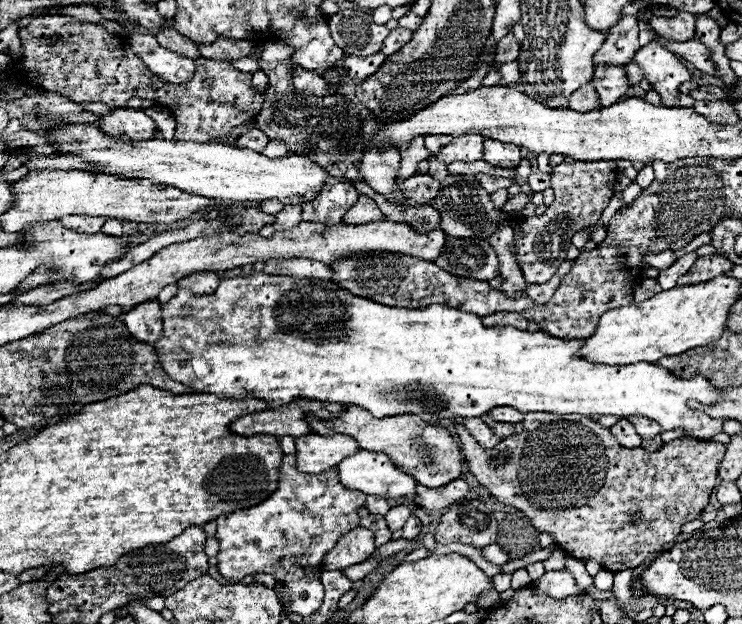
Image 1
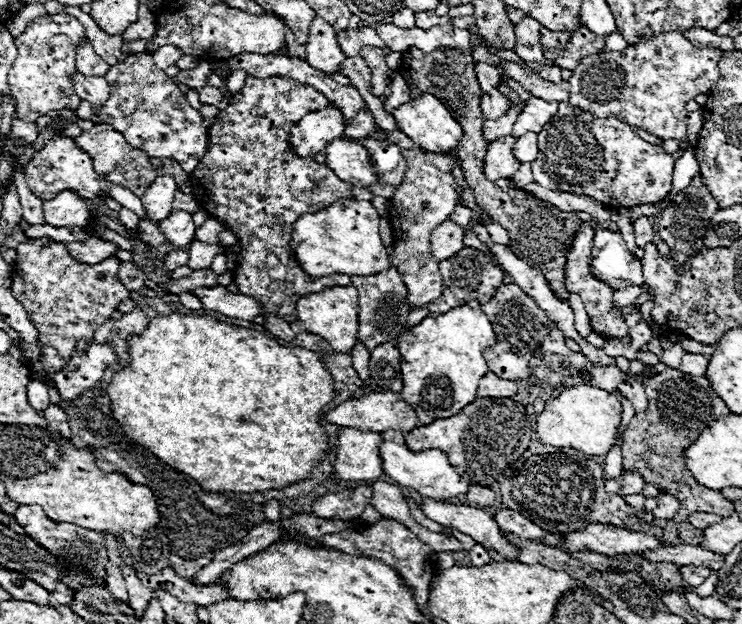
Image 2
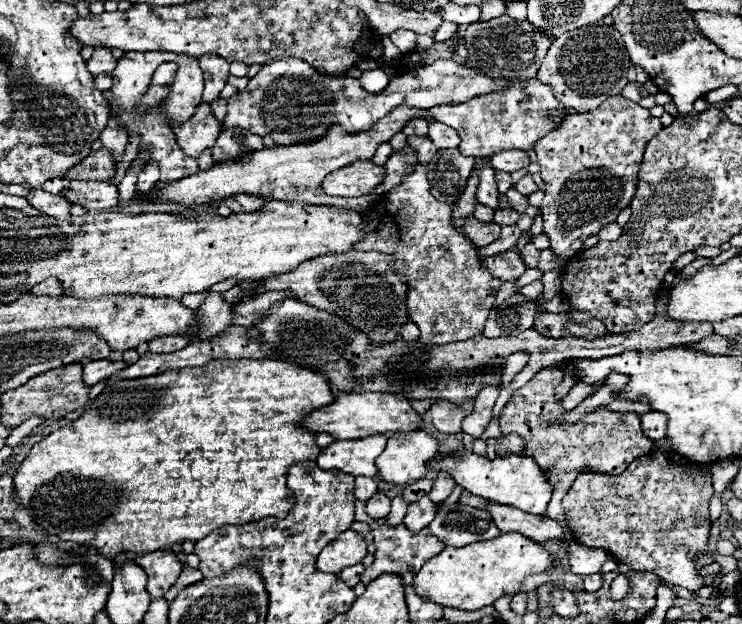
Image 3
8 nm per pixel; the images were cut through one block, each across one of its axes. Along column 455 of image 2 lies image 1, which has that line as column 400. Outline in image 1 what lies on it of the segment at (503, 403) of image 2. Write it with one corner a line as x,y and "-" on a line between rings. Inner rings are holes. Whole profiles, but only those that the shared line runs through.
346,406
346,412
340,414
336,420
316,422
316,418
312,418
310,426
320,436
334,436
334,434
354,436
362,450
388,454
396,462
396,466
400,466
400,470
404,470
406,474
410,474
428,488
446,486
462,476
464,456
454,436
442,426
426,424
420,416
412,418
410,414
402,414
396,418
372,418
372,414
360,410
360,406

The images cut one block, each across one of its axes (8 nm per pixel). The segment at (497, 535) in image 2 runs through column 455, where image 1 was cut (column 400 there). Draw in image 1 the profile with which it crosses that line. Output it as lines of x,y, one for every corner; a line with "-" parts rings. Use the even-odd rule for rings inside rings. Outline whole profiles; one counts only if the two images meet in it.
394,506
388,510
384,520
388,522
388,528
394,532
394,530
400,530
404,526
404,522
410,518
410,514
412,514
412,510
408,506

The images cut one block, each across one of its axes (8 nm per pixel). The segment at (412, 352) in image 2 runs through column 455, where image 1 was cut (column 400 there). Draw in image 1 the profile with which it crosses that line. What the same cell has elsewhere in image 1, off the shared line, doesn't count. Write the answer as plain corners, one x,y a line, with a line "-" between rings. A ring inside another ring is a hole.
252,272
252,276
234,276
234,278
224,278
220,286
216,288
216,294
188,294
188,290
178,290
178,294
162,308
162,324
164,332
160,342
156,342
156,352
160,356
160,362
164,370
176,380
186,386
190,386
196,392
206,392
206,394
216,394
220,398
240,398
246,394
254,394
254,398
266,400
270,408
280,408
286,406
292,400
306,398
306,400
318,400
318,402
340,402
340,404
354,404
364,410
368,410
374,418
386,418
386,416
396,416
396,414
416,414
422,416
424,422
428,424
440,424
446,418
472,418
472,416
482,416
490,412
496,406
512,406
520,412
550,412
550,414
582,414
582,416
618,416
618,418
630,418
630,416
644,416
656,420
664,430
676,430
682,428
690,438
696,440
710,440
718,432
722,432
722,426
726,420
716,420
710,418
706,412
690,408
688,402
696,400
704,406
712,406
716,402
722,402
724,392
718,390
716,386
710,384
708,378
702,374
696,374
692,378
676,378
670,370
648,364
648,362
638,362
638,364
628,364
628,366
610,366
610,364
594,364
588,362
586,358
578,356
580,348
584,346
586,338
578,340
560,340
544,330
528,332
528,330
518,330
518,328
488,328
480,322
480,316
460,312
456,308
448,308
442,304
432,304
424,310
412,310
412,308
394,308
394,306
382,306
378,302
372,302
362,296
354,296
348,290
336,286
330,280
318,280
318,278
292,278
292,276
270,276
264,272

